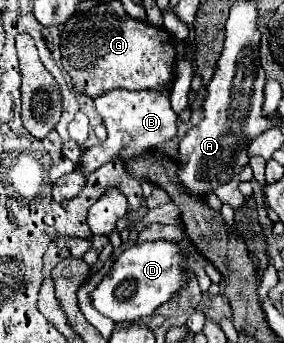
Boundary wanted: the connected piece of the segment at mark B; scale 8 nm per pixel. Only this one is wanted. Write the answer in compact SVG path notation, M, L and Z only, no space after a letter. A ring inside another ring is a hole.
M157 86L143 92L131 92L131 90L111 90L99 98L95 98L97 112L101 114L107 130L107 140L87 148L79 158L79 172L91 174L99 166L107 164L111 158L125 162L127 158L133 158L137 154L147 154L155 146L175 138L177 132L177 114L171 108L169 102L171 86Z

